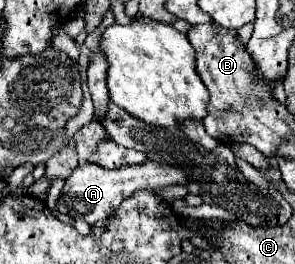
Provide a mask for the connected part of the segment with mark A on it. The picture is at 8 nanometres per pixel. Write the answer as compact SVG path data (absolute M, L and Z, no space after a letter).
M146 161L138 167L120 167L120 169L102 169L92 163L78 165L72 175L64 181L64 187L60 191L60 197L56 201L56 209L64 215L70 215L72 219L84 219L86 223L94 225L96 221L104 221L126 197L130 197L136 189L156 189L166 185L186 185L188 177L180 167L158 163L158 161Z

